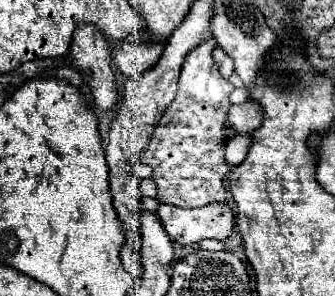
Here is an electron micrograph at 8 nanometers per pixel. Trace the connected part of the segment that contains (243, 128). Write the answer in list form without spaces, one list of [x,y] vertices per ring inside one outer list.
[[[247,100],[239,106],[231,106],[227,114],[227,122],[231,122],[231,130],[227,130],[227,140],[231,140],[237,134],[257,130],[257,126],[261,126],[261,120],[263,120],[263,112],[255,100]]]

